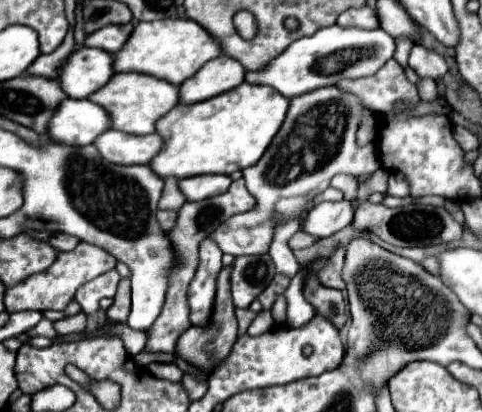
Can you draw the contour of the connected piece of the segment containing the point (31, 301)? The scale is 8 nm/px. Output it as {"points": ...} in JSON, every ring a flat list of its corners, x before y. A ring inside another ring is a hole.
{"points":[[78,243,74,251,62,251,56,255,56,261,42,273,34,273,28,275,26,279,22,279,22,283,8,287,4,293,4,305,8,313,18,313,18,311,46,311,46,309,54,309,54,311,62,311,66,309,66,305,74,299,74,293,78,287,82,287,84,283,92,281,94,277,114,269,116,259,102,251,96,245,90,243]]}

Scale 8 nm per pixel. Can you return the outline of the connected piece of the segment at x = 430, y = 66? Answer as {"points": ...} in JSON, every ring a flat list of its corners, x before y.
{"points":[[414,43,410,51,408,65,418,73,418,77,442,77,448,73,448,63,442,55,438,55,432,49,426,49,420,43]]}

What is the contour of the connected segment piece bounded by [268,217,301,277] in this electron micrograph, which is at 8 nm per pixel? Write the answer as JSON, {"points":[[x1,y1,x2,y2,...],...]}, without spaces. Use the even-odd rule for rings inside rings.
{"points":[[295,217,290,221,286,221,284,225,280,225,276,229,274,241,272,241,270,251,268,251,270,257,272,257,272,261,274,261,274,265,276,265,276,273,286,275,286,277,294,277,298,273,298,269,300,269,300,265,298,265,292,249,288,247,290,237,300,229,300,223,300,218]]}

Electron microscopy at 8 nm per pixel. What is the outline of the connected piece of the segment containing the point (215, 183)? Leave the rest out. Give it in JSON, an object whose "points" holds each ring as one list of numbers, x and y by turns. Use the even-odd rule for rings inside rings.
{"points":[[196,175,182,179,178,187,184,193,186,201,204,201,208,197,216,197,228,191,230,183,232,179,228,175,202,175,202,177]]}

